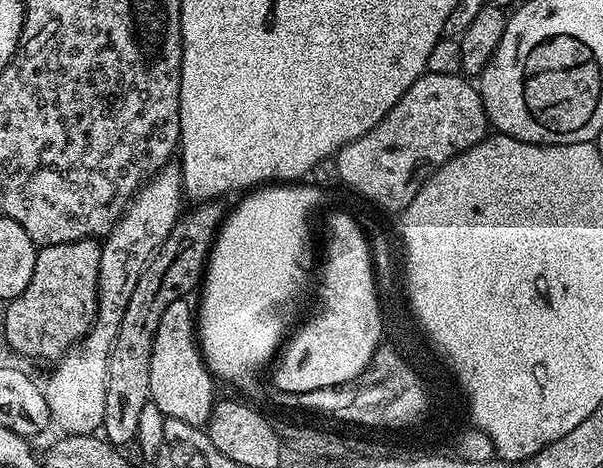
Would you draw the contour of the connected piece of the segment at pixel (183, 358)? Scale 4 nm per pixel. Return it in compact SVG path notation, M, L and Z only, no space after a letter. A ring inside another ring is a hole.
M187 299L173 301L173 305L169 305L169 309L165 309L164 315L161 316L161 325L157 325L157 337L153 337L153 353L149 357L150 402L155 403L157 409L161 409L161 413L168 419L185 421L194 427L203 427L210 419L211 411L217 402L216 380L213 378L213 372L207 368L203 352L199 350L197 315L192 304L191 307L189 304Z

